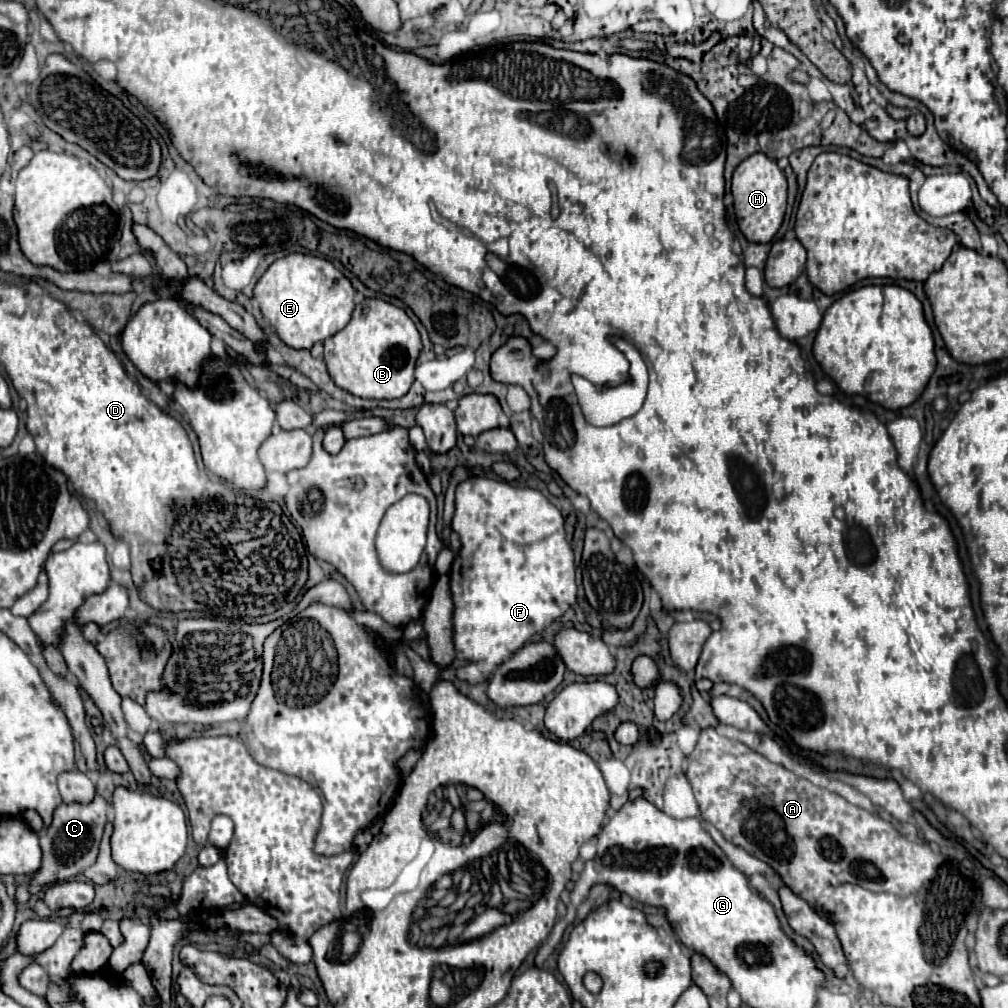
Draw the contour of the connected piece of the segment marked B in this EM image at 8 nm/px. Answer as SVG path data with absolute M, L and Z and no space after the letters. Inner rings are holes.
M366 299L364 303L356 305L350 323L324 341L324 361L336 387L364 399L398 399L408 393L414 381L414 365L420 349L420 333L404 309L394 307L382 299ZM362 307L370 307L366 315L362 315Z

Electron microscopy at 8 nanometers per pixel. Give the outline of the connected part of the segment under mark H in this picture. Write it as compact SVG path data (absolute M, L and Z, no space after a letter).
M754 153L734 169L732 175L732 197L736 223L750 243L768 243L782 225L786 213L786 177L776 161L768 159L764 153Z

